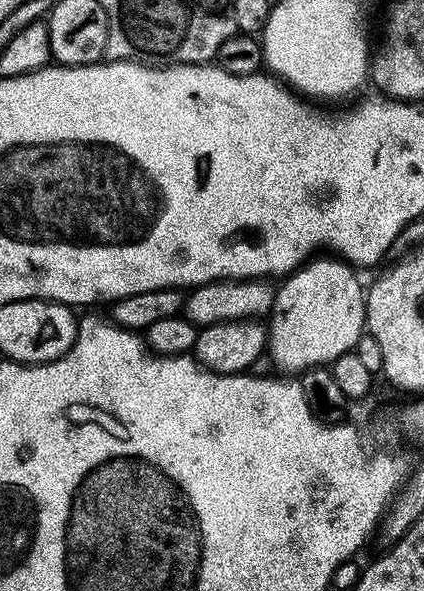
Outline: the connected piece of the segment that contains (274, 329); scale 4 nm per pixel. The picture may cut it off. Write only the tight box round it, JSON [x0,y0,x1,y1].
[266,257,365,372]

